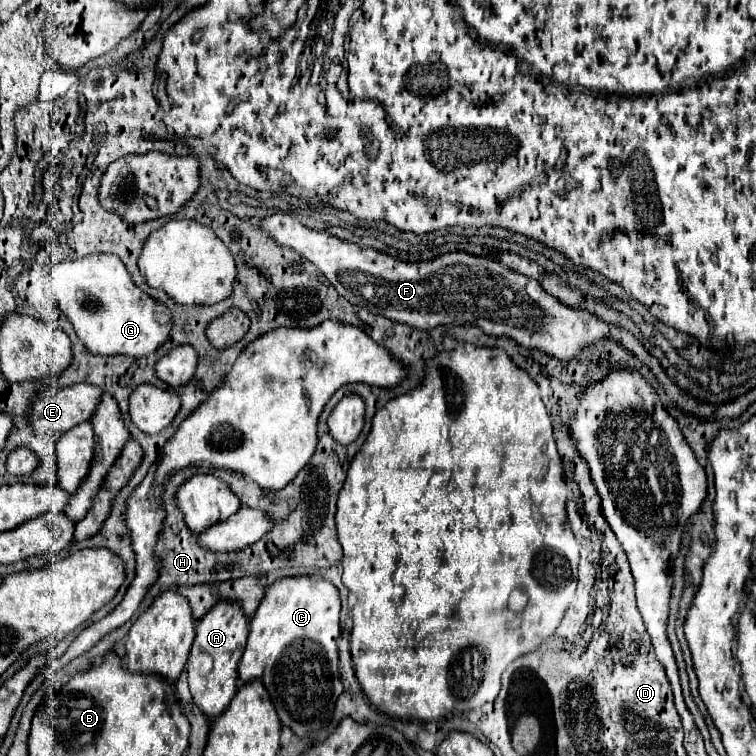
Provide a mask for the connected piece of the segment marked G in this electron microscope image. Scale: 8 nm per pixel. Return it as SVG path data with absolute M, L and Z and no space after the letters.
M100 253L58 263L50 271L48 287L52 299L90 353L144 357L168 339L172 327L170 311L132 283L124 263L116 255Z

